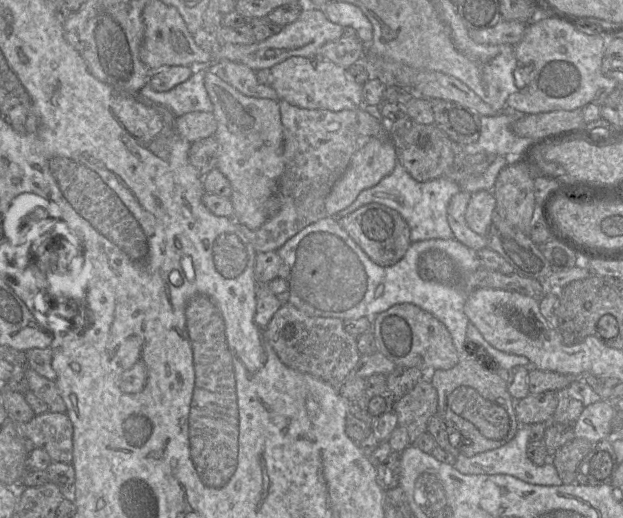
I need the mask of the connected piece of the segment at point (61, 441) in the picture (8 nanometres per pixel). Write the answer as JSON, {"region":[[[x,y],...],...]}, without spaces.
{"region":[[[48,411],[35,415],[30,421],[18,425],[22,437],[29,438],[35,447],[44,450],[52,461],[72,464],[73,425],[66,413]]]}

